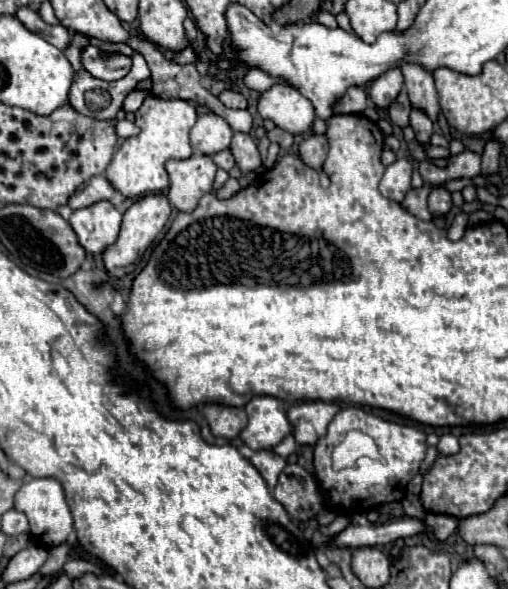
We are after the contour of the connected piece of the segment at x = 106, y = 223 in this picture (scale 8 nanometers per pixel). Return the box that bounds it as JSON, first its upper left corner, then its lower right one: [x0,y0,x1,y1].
[69,200,121,254]

